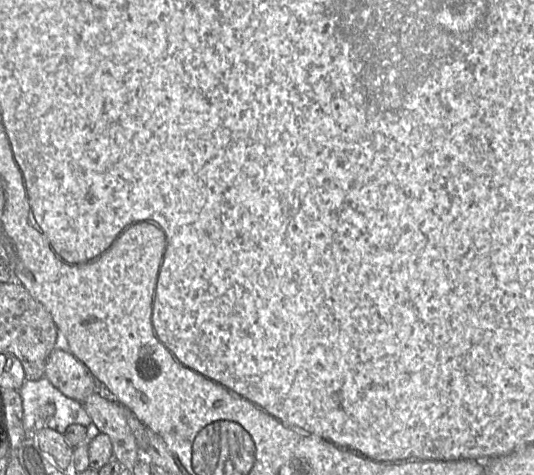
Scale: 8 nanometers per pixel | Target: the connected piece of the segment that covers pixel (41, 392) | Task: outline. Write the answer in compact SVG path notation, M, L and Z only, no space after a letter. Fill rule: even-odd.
M44 376L37 381L26 380L19 394L27 435L45 426L64 434L71 424L87 427L92 423L82 403L63 395Z

